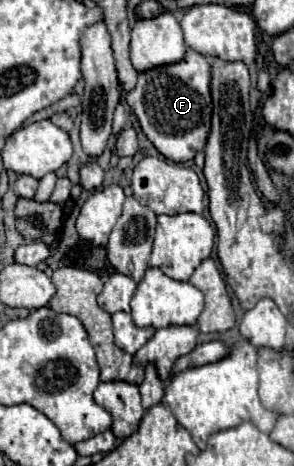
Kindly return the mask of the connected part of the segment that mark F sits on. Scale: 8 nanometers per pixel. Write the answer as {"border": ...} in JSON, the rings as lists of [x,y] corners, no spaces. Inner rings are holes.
{"border":[[[188,48],[182,62],[142,72],[136,88],[126,94],[126,102],[138,116],[148,140],[172,162],[190,162],[196,152],[206,146],[212,116],[210,78],[212,72],[208,58]]]}

